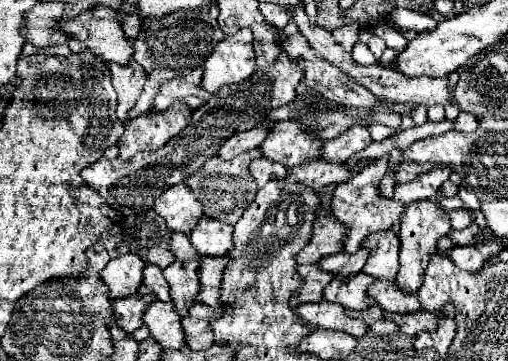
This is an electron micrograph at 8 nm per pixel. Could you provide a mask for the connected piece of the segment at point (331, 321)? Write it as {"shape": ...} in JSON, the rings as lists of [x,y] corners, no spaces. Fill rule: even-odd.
{"shape":[[[319,301],[311,305],[299,305],[295,309],[297,317],[313,327],[321,329],[331,329],[331,331],[343,331],[347,335],[362,337],[369,331],[369,328],[360,319],[351,319],[345,315],[345,309],[329,303],[329,301]]]}

